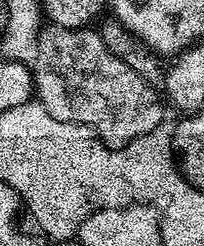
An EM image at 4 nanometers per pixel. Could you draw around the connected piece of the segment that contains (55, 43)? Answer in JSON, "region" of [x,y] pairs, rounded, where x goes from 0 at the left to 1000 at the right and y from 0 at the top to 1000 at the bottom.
{"region":[[[216,102],[186,150],[186,232],[167,260],[167,386],[245,459],[245,476],[284,476],[284,492],[392,500],[446,516],[539,598],[598,598],[716,541],[735,541],[809,488],[789,390],[765,390],[770,358],[721,337],[696,309],[618,248],[598,248],[520,183],[500,183],[500,150],[471,118],[324,118]]]}

